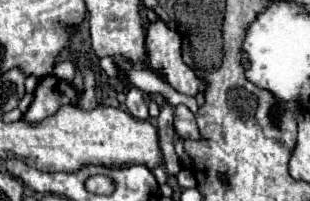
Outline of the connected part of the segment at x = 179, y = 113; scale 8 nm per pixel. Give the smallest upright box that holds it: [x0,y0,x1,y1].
[174,106,202,140]

